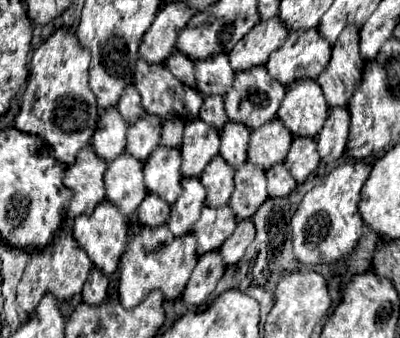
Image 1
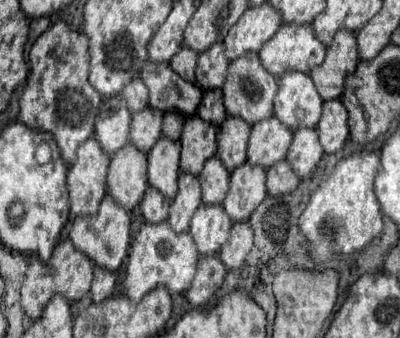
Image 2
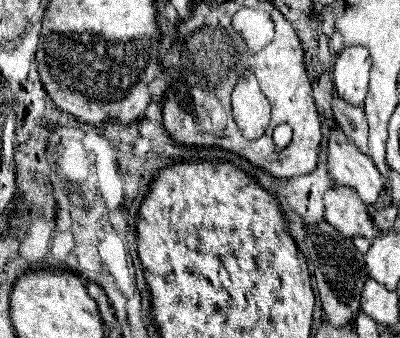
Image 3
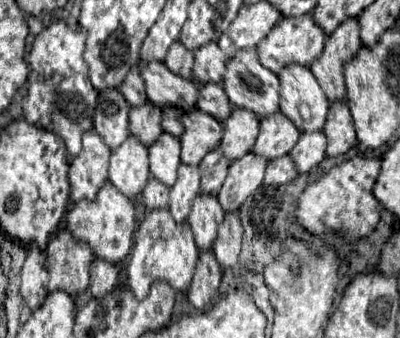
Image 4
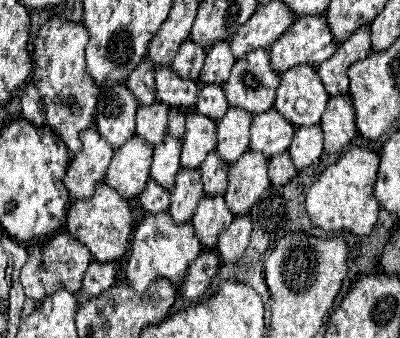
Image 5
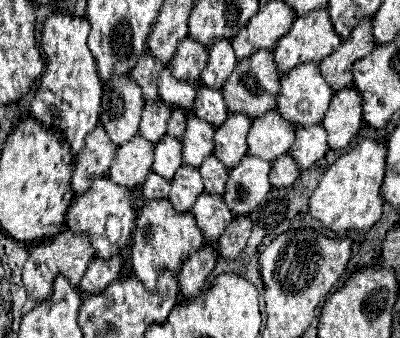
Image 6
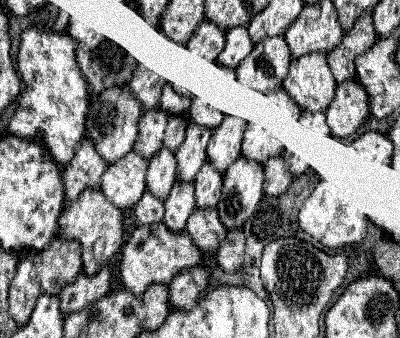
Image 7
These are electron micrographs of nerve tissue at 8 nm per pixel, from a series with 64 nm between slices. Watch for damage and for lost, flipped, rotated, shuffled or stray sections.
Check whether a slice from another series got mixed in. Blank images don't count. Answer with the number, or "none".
3

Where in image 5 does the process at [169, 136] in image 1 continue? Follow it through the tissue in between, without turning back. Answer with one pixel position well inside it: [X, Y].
[177, 117]

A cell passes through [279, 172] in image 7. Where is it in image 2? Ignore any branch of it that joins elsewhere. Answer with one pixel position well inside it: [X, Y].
[282, 180]

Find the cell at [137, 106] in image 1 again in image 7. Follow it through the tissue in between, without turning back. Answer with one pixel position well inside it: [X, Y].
[148, 82]

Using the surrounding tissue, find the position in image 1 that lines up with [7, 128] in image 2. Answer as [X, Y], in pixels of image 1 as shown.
[4, 132]

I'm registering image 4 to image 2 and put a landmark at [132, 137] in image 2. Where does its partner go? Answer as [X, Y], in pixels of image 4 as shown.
[129, 135]

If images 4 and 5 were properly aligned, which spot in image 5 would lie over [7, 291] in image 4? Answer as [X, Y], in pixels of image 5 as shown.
[8, 289]

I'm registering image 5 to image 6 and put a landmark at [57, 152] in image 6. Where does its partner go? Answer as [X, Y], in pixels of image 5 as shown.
[50, 149]

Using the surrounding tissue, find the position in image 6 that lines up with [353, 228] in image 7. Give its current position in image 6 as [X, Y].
[369, 208]

